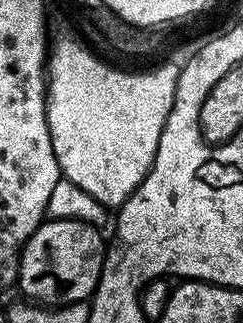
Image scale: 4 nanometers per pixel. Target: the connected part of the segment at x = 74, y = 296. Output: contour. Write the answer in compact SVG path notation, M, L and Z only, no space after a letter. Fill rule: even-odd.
M44 220L42 225L25 243L23 252L19 255L19 280L17 289L24 293L26 300L38 303L43 307L62 307L75 305L78 301L87 301L95 292L95 284L103 273L105 256L105 240L98 228L87 225L83 221L53 221Z

